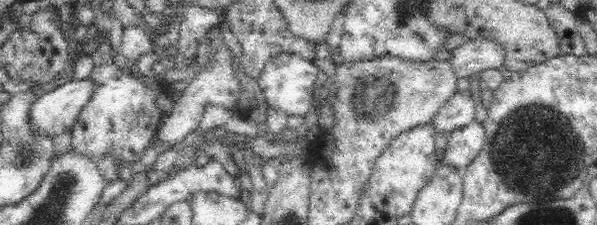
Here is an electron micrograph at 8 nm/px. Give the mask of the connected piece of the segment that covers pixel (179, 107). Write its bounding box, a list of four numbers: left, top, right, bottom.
[149,47,239,154]

